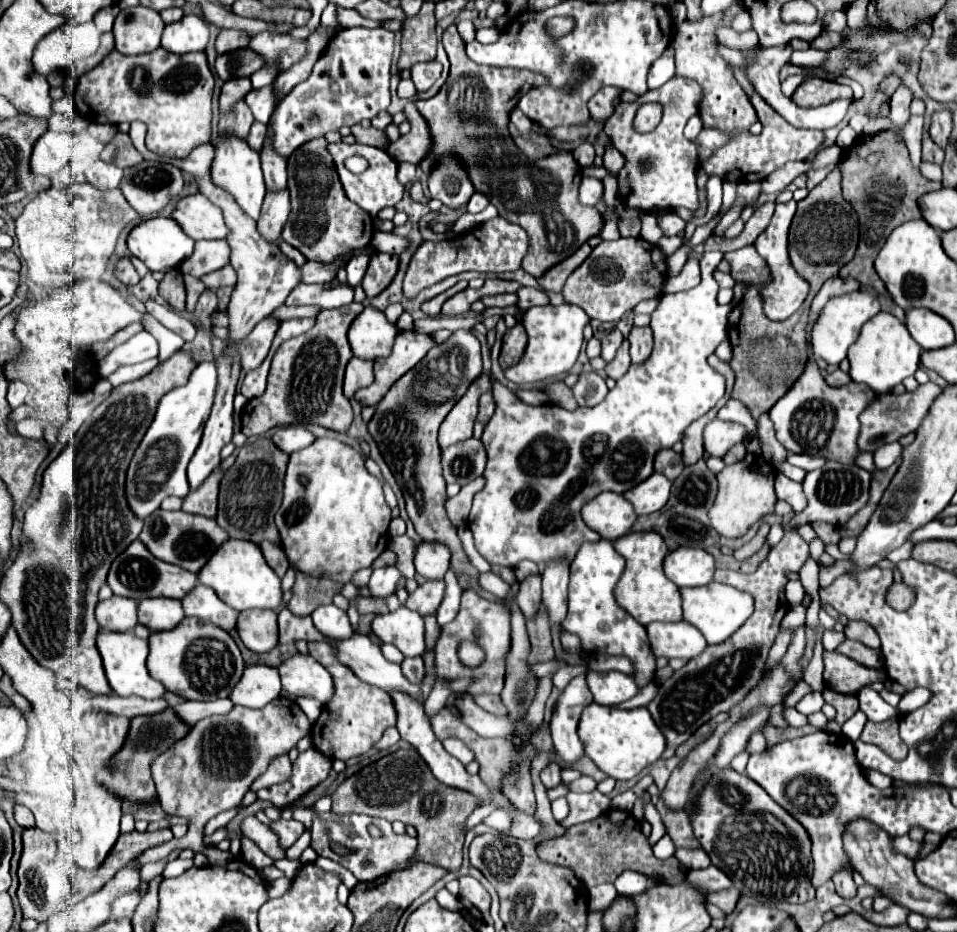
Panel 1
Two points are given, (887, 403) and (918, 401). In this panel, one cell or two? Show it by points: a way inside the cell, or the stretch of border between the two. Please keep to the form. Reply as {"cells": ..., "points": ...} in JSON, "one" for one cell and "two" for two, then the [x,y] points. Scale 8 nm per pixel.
{"cells":"one","points":[[903,407]]}

